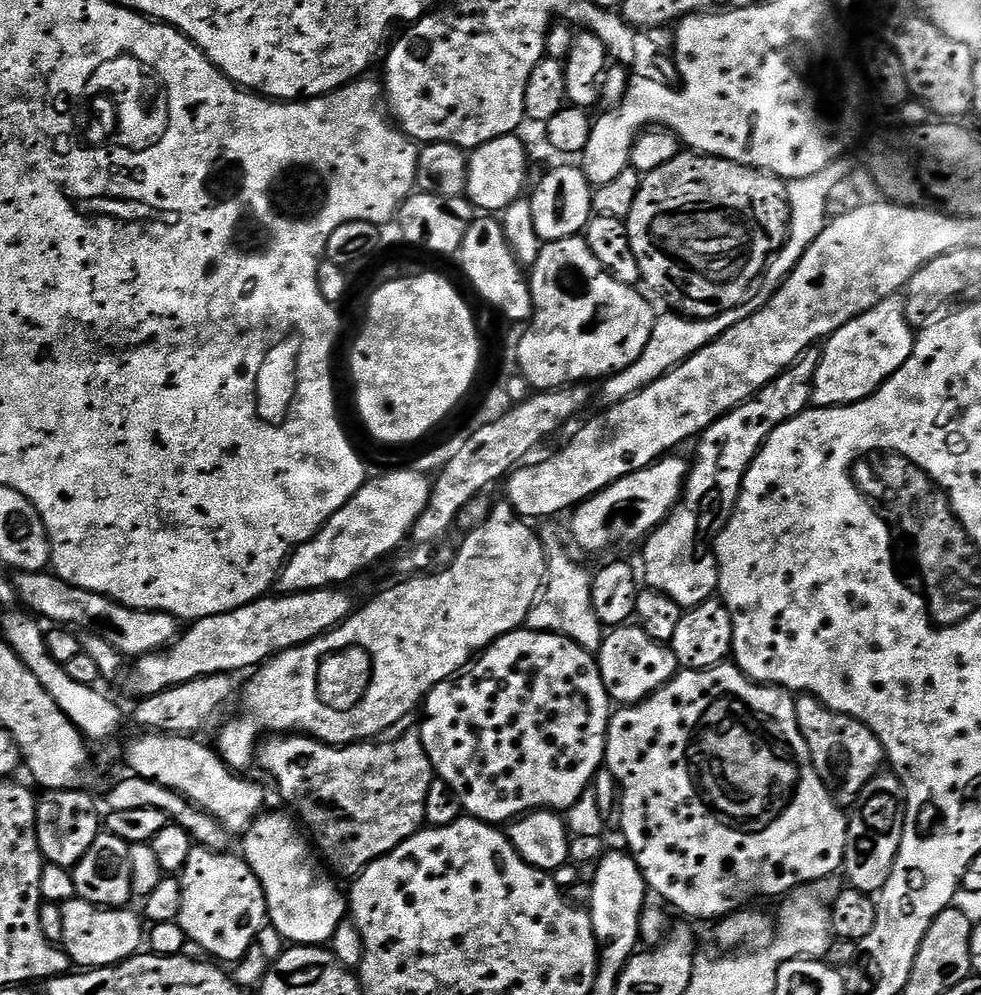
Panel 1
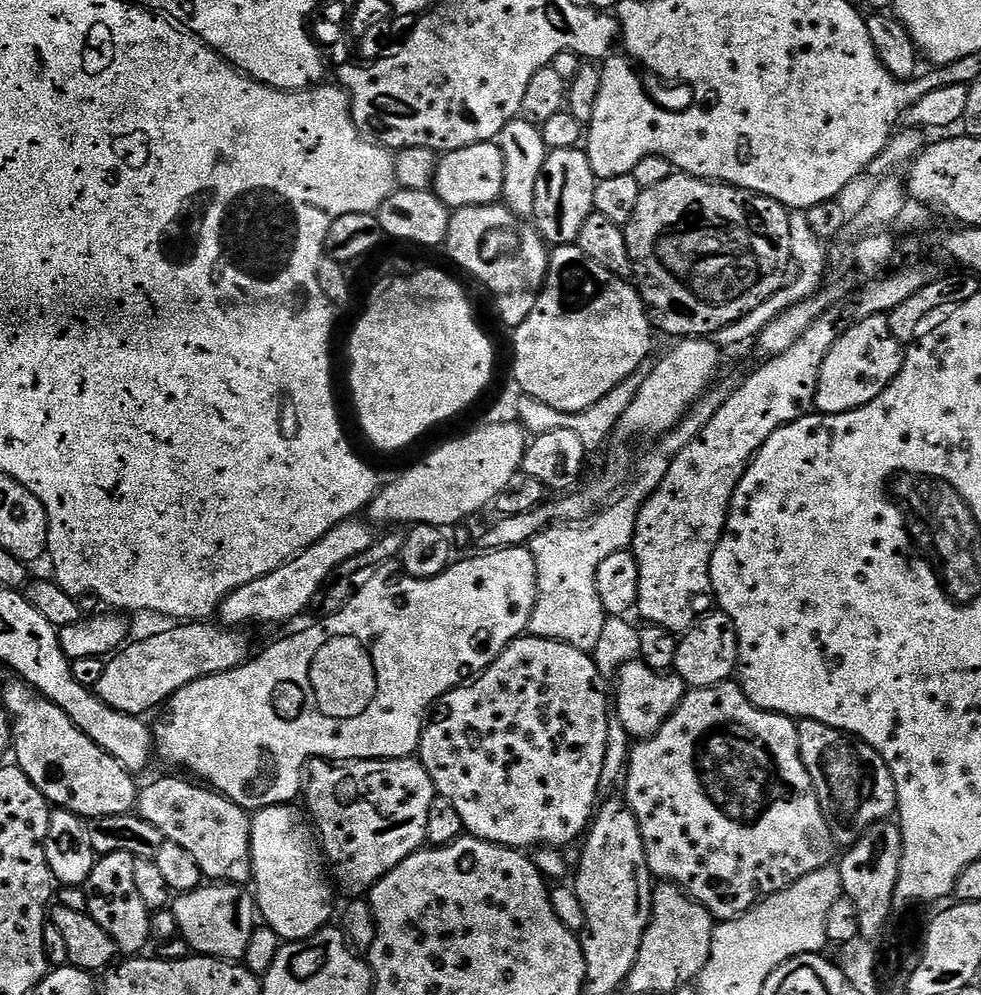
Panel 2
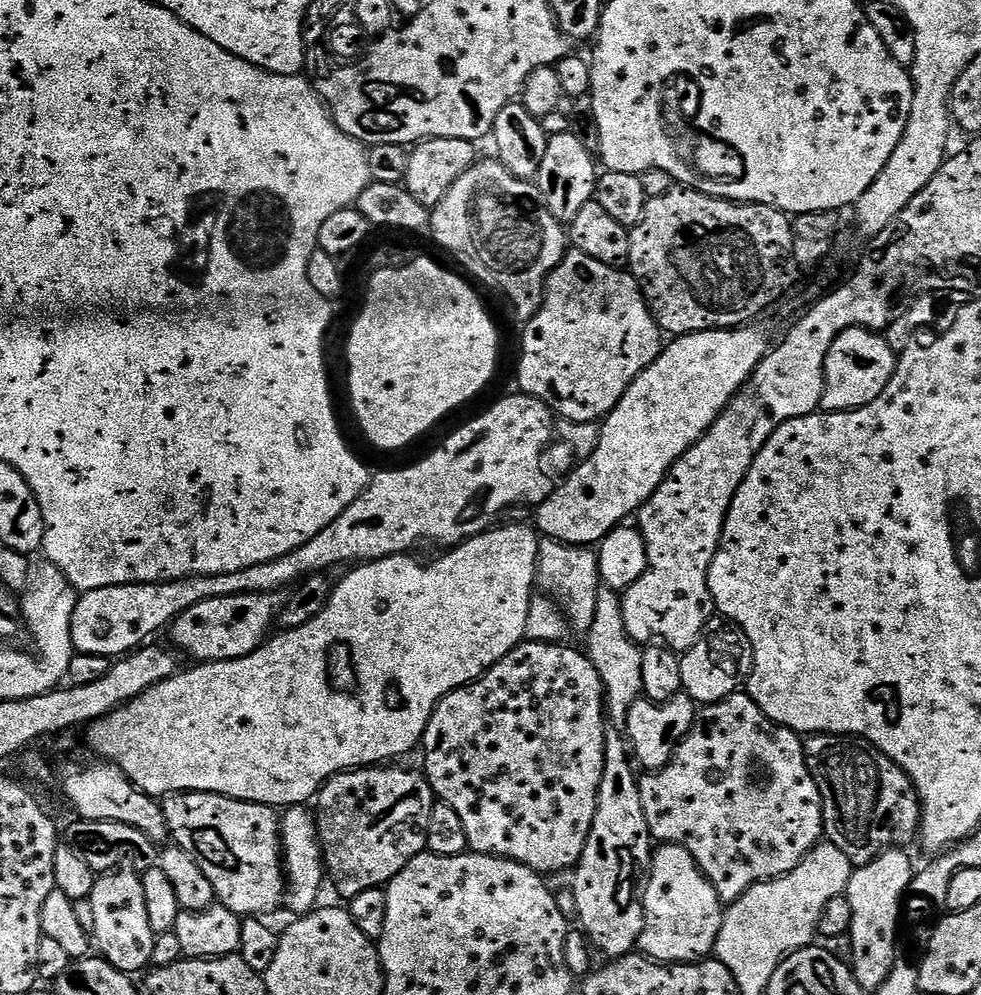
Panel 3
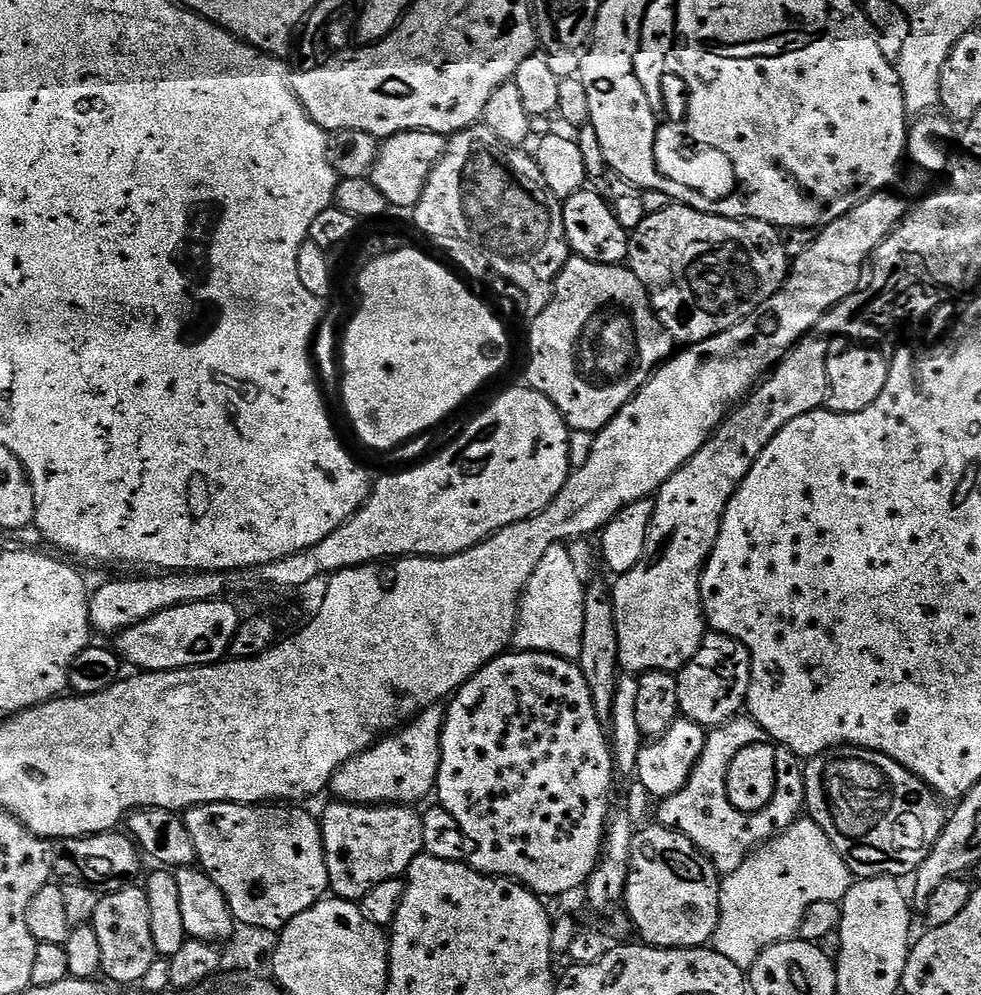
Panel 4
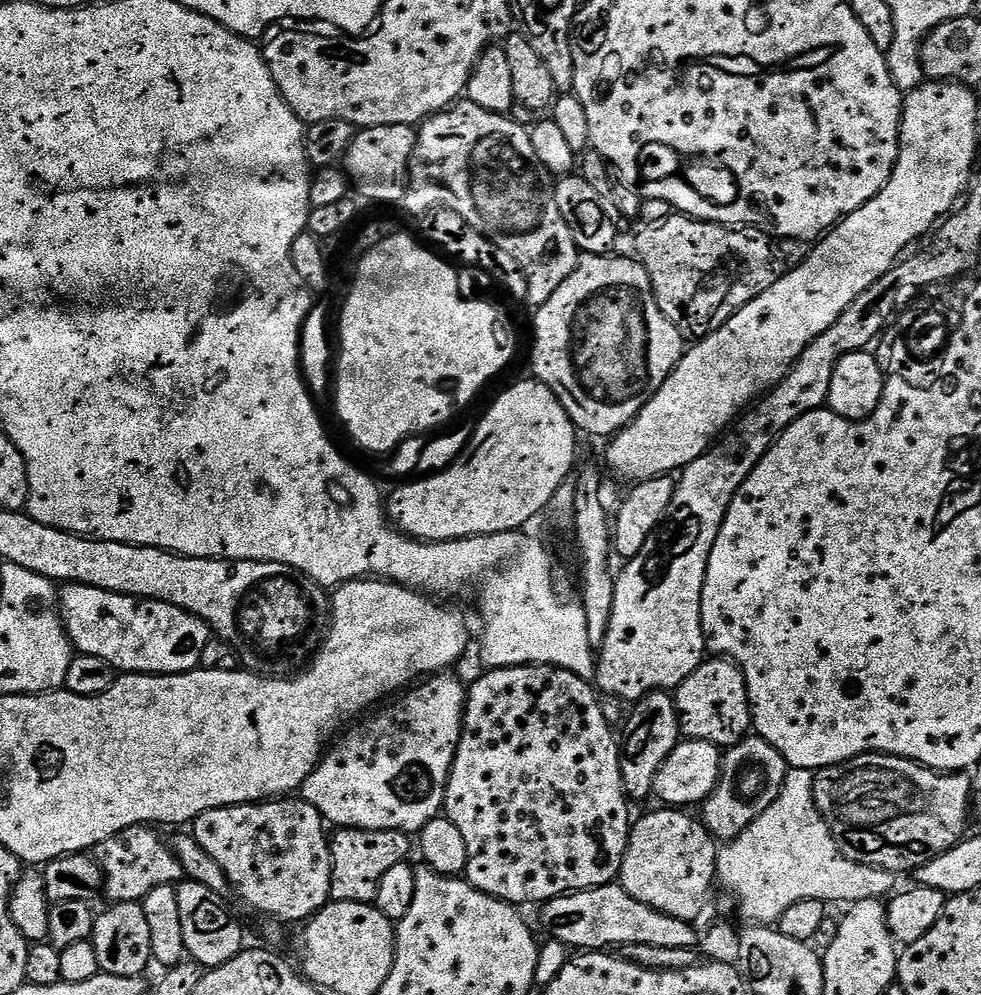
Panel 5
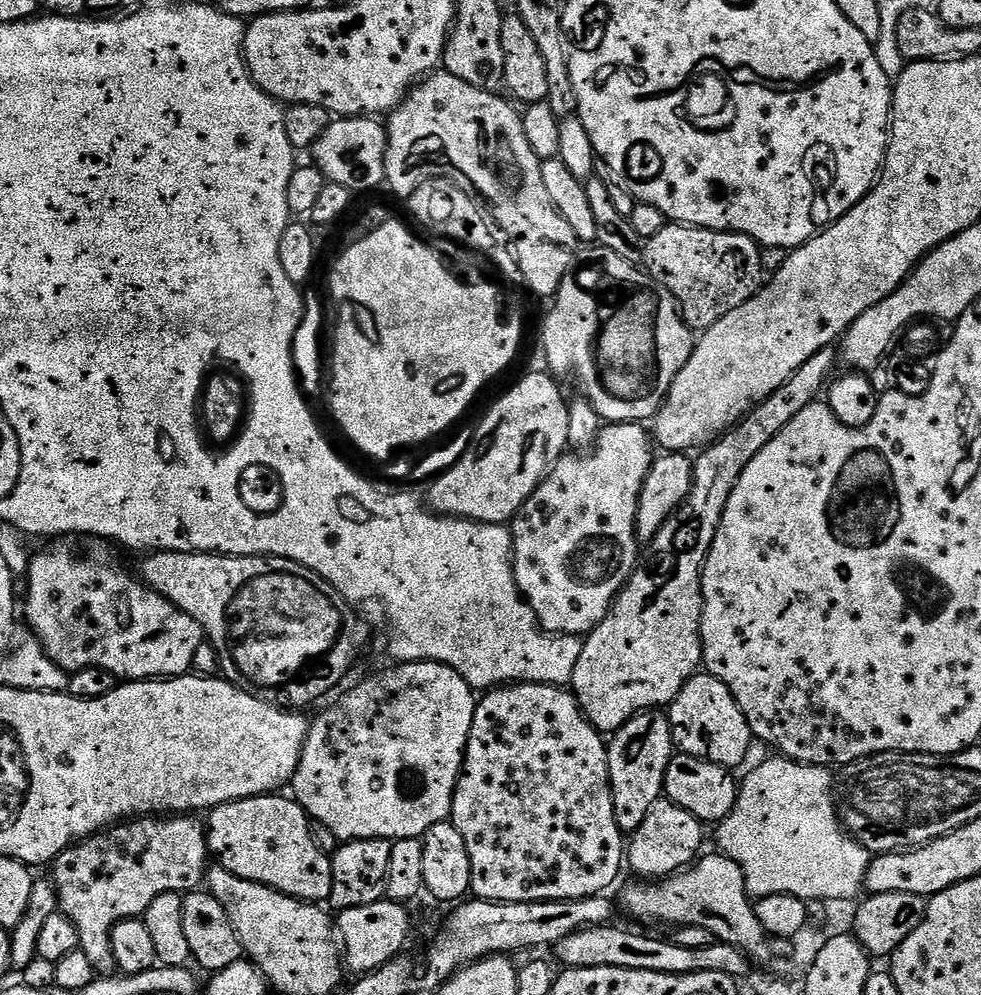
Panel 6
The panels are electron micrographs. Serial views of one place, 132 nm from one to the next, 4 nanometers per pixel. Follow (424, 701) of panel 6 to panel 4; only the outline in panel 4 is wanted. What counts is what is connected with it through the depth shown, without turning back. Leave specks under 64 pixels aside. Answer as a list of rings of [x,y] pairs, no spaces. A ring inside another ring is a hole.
[[[440,706],[423,709],[411,722],[385,735],[365,752],[359,752],[332,776],[330,792],[347,804],[419,805],[423,796],[431,797],[440,769],[440,732],[444,729],[445,709]]]

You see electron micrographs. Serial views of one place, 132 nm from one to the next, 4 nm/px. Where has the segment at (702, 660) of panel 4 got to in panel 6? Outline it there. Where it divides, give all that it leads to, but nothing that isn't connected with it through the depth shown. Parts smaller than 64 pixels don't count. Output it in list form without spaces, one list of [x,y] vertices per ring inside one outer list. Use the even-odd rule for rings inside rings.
[[[691,676],[672,701],[666,715],[672,727],[673,745],[685,756],[693,756],[729,770],[736,770],[747,758],[752,744],[754,745],[746,714],[742,714],[728,687],[713,676]]]

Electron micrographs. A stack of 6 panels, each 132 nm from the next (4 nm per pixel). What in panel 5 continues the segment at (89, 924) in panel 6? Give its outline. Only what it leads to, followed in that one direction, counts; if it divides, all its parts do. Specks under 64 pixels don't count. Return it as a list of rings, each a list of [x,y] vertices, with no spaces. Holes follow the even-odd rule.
[[[137,826],[127,828],[110,838],[106,838],[94,849],[94,859],[100,866],[102,873],[102,892],[109,896],[112,904],[123,904],[125,902],[140,902],[146,893],[154,890],[154,886],[163,884],[176,884],[184,876],[182,866],[178,858],[174,855],[171,847],[159,836],[159,831],[153,830],[148,826]]]

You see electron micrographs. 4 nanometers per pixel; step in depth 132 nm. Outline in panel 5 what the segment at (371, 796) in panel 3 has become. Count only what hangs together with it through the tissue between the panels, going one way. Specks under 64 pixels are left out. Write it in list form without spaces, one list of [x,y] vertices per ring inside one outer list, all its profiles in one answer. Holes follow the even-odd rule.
[[[341,828],[330,840],[332,849],[332,900],[372,904],[378,894],[378,882],[390,866],[398,866],[409,859],[408,851],[414,844],[409,833],[394,830],[366,830]]]

